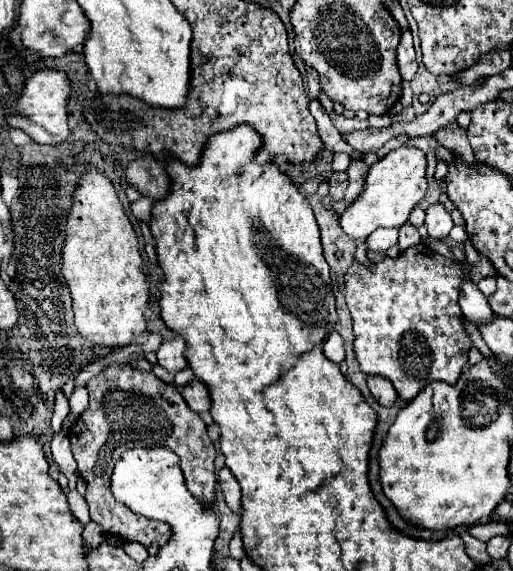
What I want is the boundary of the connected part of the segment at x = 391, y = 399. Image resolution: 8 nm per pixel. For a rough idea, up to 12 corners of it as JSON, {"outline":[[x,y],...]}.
{"outline":[[379,375],[367,377],[367,387],[377,403],[391,407],[395,389]]}

